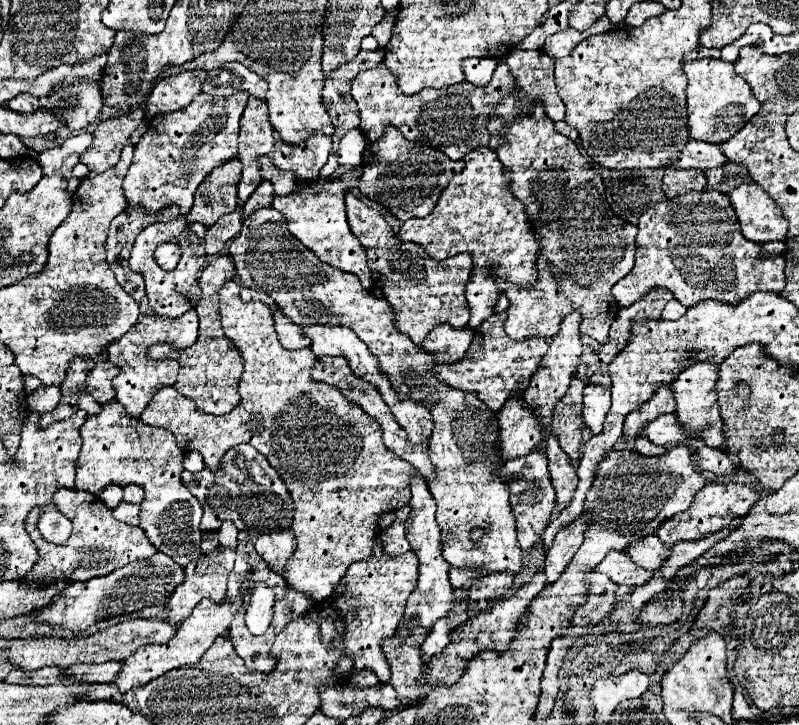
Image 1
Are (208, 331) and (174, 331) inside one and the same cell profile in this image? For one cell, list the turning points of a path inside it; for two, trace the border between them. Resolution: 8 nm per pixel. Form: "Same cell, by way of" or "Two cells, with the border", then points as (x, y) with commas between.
Two cells, with the border (199, 318), (199, 337)

